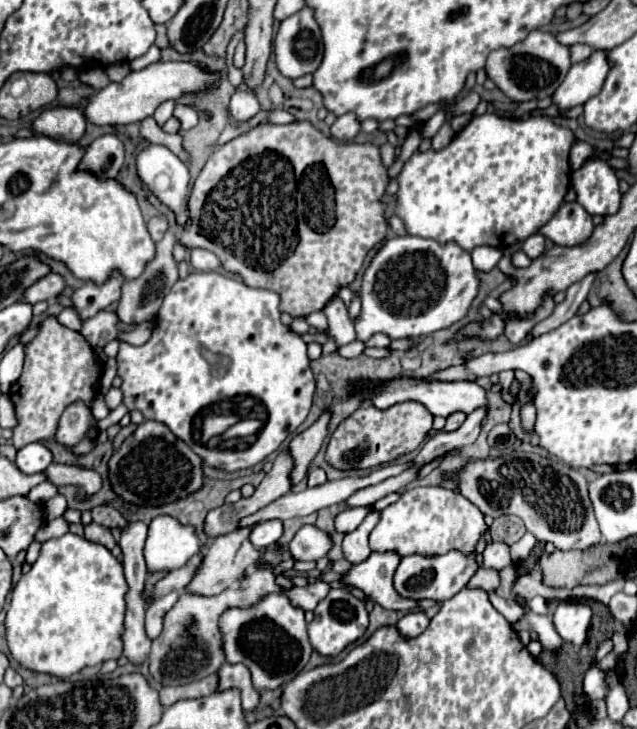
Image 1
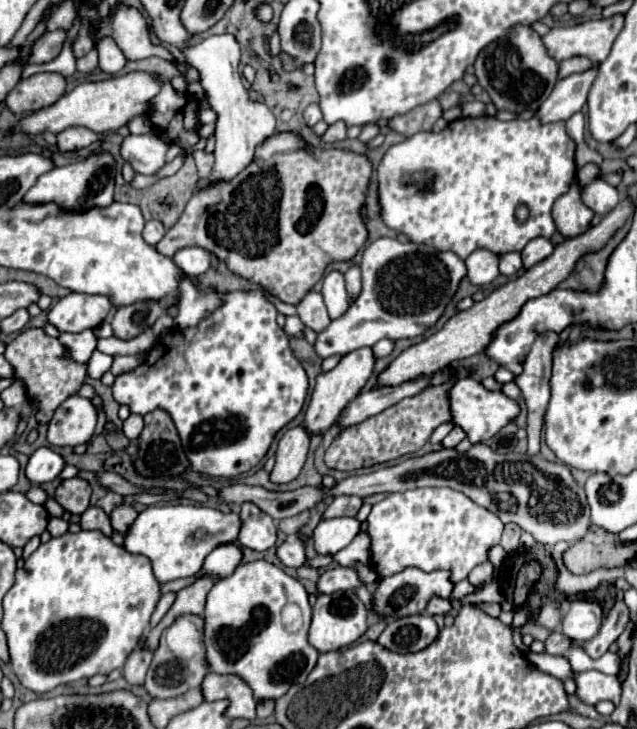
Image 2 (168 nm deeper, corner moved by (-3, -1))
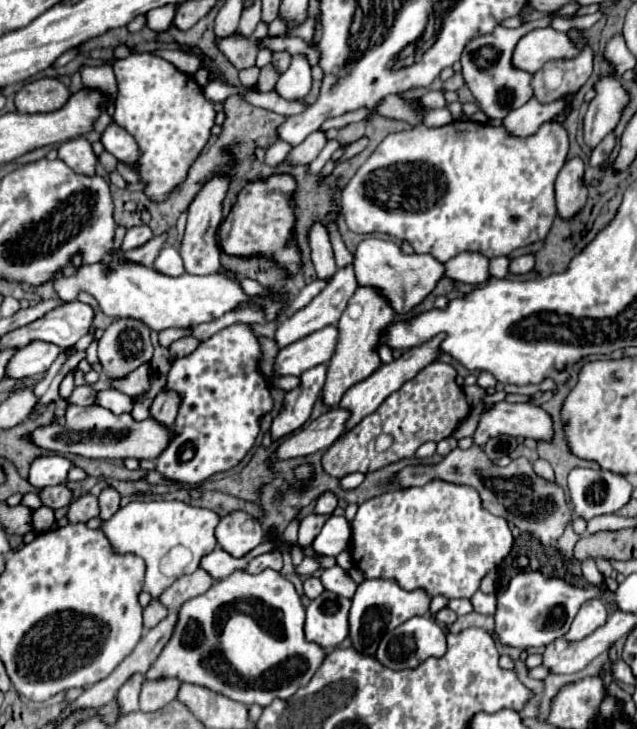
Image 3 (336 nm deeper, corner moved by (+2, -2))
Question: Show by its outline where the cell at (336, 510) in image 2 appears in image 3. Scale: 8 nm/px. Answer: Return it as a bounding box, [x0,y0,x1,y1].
[299,514,331,546]

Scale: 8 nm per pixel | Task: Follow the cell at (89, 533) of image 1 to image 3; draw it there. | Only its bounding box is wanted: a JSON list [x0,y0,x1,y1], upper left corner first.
[67,494,99,522]

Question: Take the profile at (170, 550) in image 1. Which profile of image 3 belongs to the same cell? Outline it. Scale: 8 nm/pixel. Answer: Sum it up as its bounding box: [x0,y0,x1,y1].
[103,500,219,596]

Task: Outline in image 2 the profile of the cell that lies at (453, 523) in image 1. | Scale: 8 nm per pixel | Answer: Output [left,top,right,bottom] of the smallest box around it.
[366,487,504,583]

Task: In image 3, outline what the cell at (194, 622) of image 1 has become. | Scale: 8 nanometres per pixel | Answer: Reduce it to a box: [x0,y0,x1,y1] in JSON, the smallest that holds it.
[141,678,181,712]

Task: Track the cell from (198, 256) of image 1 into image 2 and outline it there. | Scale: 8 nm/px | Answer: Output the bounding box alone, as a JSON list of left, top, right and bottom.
[172,247,210,275]

